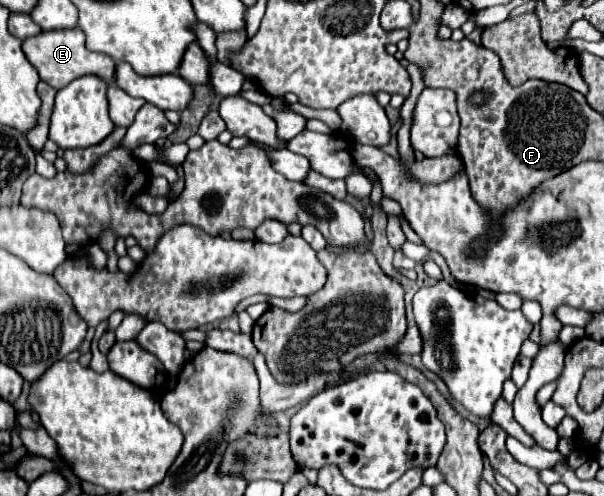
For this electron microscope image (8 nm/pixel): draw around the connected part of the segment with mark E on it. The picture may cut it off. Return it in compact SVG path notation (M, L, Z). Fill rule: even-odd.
M80 28L54 30L54 32L40 32L38 36L32 36L30 40L24 40L22 48L24 48L24 54L28 56L30 64L38 70L40 78L56 90L64 88L72 80L76 80L80 76L88 76L88 74L102 78L106 84L112 84L116 62L110 56L102 56L102 54L86 50L84 40L86 40L86 36Z

